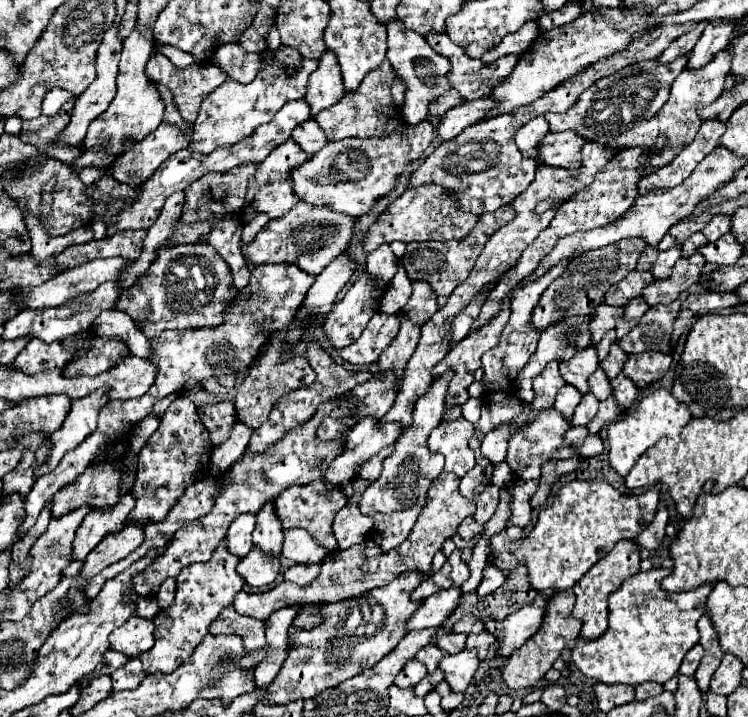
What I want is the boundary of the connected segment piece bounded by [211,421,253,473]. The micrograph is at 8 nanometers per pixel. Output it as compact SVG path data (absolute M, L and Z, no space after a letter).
M237 421L233 425L231 437L225 443L221 443L219 447L213 447L211 465L215 465L215 469L219 473L225 473L231 467L231 463L235 463L245 453L245 447L247 447L251 435L253 435L253 429L251 427L243 427L241 421Z

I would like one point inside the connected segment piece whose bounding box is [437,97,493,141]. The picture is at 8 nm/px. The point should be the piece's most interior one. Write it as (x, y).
(453, 122)

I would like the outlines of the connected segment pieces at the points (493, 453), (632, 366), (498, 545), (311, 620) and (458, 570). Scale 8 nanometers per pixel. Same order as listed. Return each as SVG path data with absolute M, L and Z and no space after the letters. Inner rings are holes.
M513 423L509 425L501 425L493 431L489 431L481 443L481 451L483 455L491 461L491 463L501 463L505 461L507 455L507 443L513 437L513 433L517 431L517 427Z
M639 353L639 355L629 355L623 373L639 387L647 387L659 379L663 379L663 375L669 371L673 357L665 355L665 353Z
M517 526L505 528L495 537L491 537L491 553L489 563L509 575L517 567L517 557L510 549L510 543L517 540L522 534L522 529ZM518 534L518 535L517 535ZM518 536L518 537L517 537Z
M303 605L293 621L293 625L297 629L309 629L309 627L317 627L317 623L321 623L321 607L323 605Z
M455 549L455 551L451 553L449 563L451 563L451 567L453 567L453 569L451 569L451 581L453 581L453 585L455 585L455 587L461 587L461 583L467 581L467 577L469 577L469 569L467 569L465 561L461 559L461 551L459 551L459 549Z

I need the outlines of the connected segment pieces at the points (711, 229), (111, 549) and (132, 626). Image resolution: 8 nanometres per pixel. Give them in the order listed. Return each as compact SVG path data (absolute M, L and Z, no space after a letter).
M715 215L711 219L711 223L703 229L703 233L709 241L717 241L721 235L725 235L729 231L731 231L731 217L729 215Z
M127 525L121 531L107 535L93 551L89 557L85 557L83 567L81 567L81 575L85 579L95 577L97 573L101 573L105 567L125 559L133 549L137 549L141 545L141 527L137 525Z
M133 611L129 621L125 625L117 627L117 631L113 631L109 635L111 649L125 653L127 657L149 651L153 647L153 631L155 631L153 621L143 619L137 615L137 611Z

